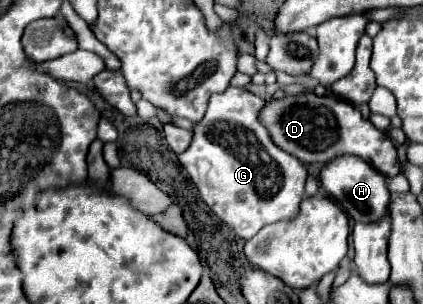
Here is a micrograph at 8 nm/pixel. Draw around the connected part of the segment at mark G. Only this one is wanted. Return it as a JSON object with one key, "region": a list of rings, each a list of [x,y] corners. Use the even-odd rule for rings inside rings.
{"region":[[[236,87],[212,95],[204,119],[194,125],[192,145],[178,155],[204,203],[242,239],[252,239],[264,225],[292,219],[306,185],[306,167],[278,149],[258,121],[264,103],[264,99]]]}

